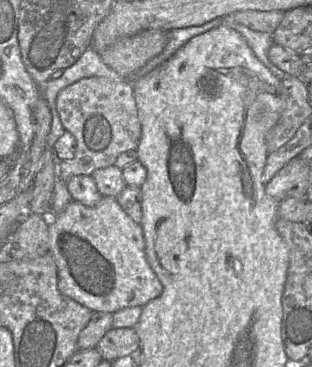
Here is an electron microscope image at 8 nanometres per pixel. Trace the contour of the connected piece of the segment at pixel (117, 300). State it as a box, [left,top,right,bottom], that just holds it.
[49,196,163,314]

